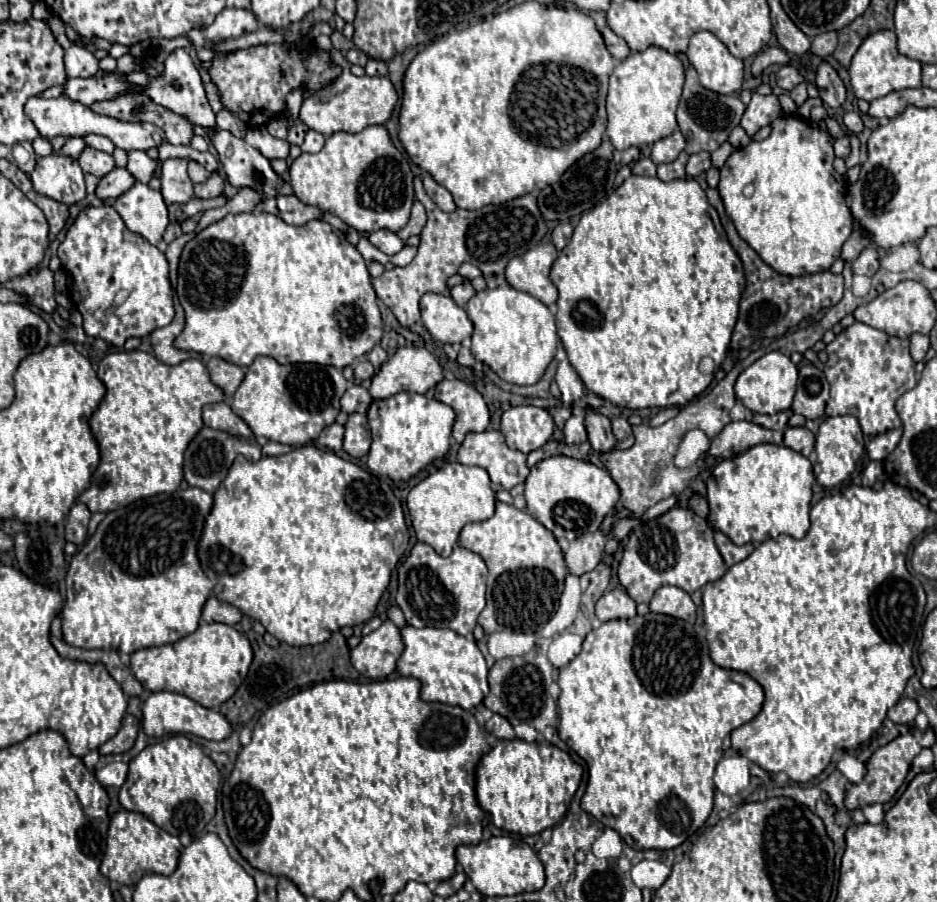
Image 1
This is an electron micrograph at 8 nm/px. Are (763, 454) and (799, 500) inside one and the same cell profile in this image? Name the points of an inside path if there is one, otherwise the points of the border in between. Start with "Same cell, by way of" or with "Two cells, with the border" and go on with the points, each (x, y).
Same cell, by way of (771, 462), (785, 465), (795, 493)

